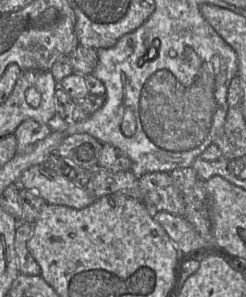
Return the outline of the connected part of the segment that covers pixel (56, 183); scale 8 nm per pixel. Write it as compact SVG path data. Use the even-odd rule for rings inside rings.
M34 165L22 172L21 189L37 193L47 204L83 209L95 201L95 196L86 188L74 184L67 177L58 175L42 165Z

